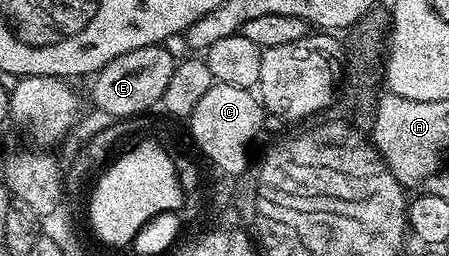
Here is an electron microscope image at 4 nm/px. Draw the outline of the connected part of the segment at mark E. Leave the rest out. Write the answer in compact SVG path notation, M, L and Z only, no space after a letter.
M150 44L129 50L129 54L113 58L113 62L94 73L90 81L91 100L107 118L132 118L150 113L150 108L162 101L165 86L169 86L169 78L173 78L176 63L176 57L171 57L170 50L163 44Z

